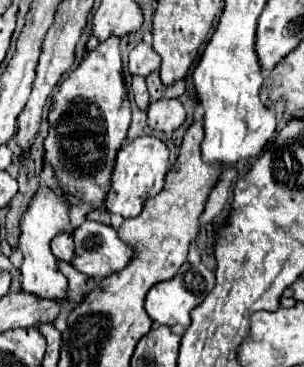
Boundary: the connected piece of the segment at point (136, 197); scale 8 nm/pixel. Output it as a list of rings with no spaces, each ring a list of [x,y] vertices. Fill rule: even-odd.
[[[139,136],[131,142],[125,142],[117,152],[117,160],[111,176],[111,188],[105,198],[105,208],[109,212],[121,214],[123,218],[139,216],[143,210],[143,202],[159,194],[159,190],[163,188],[165,174],[169,170],[167,158],[169,158],[167,146],[155,136]]]

